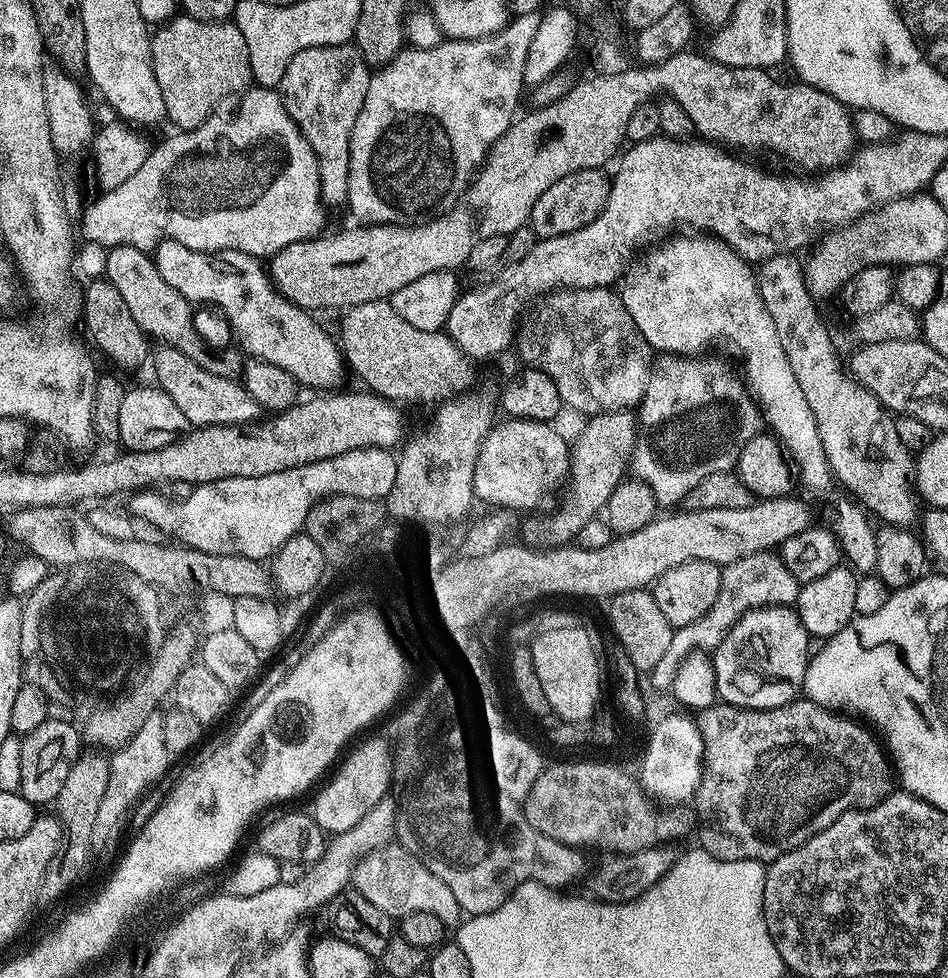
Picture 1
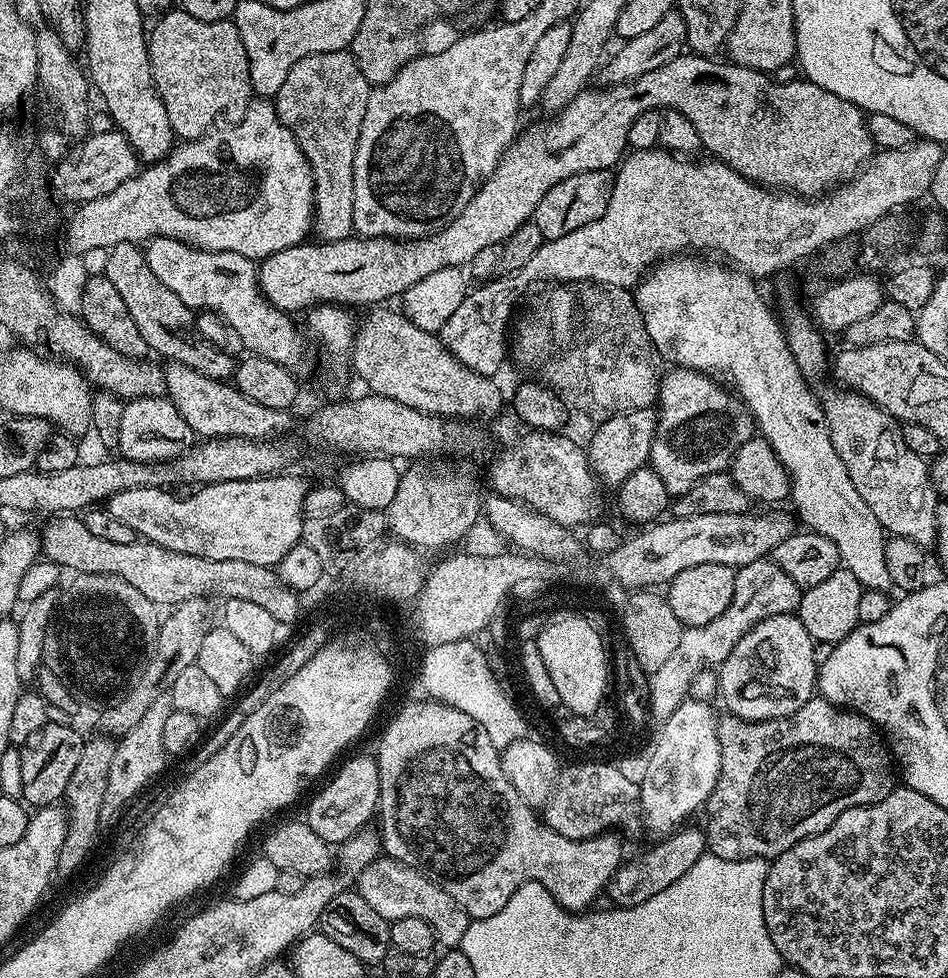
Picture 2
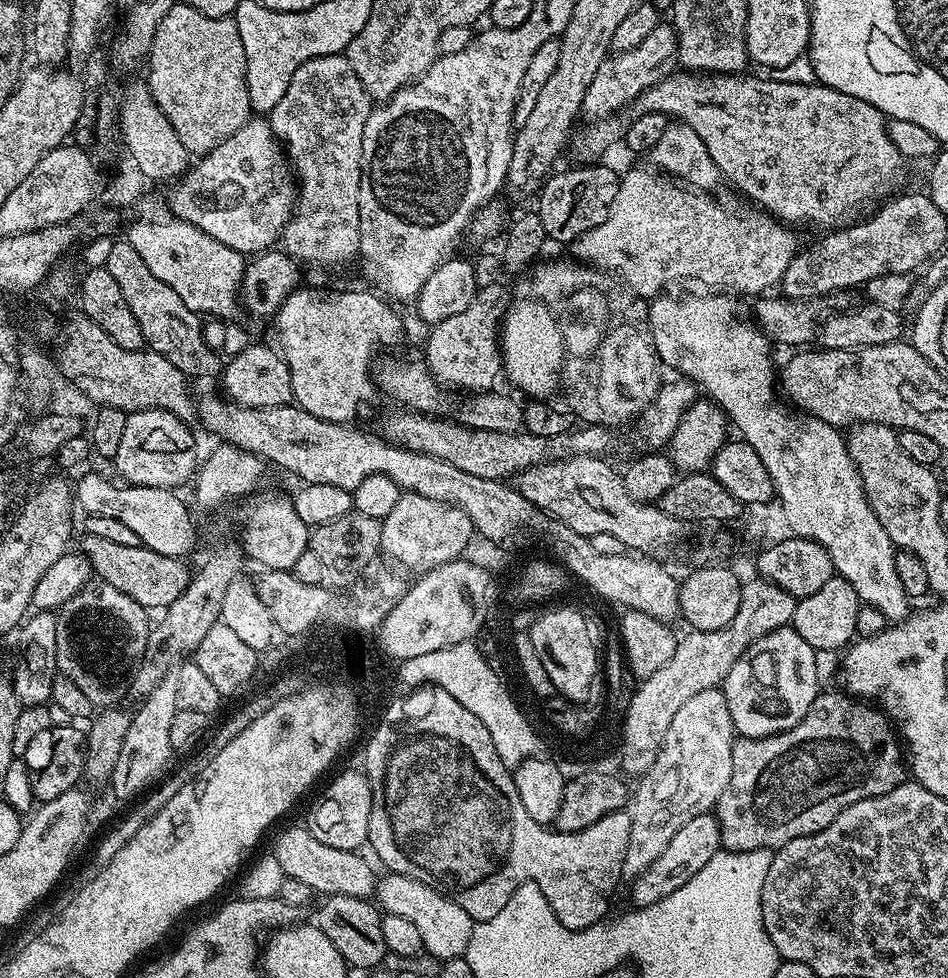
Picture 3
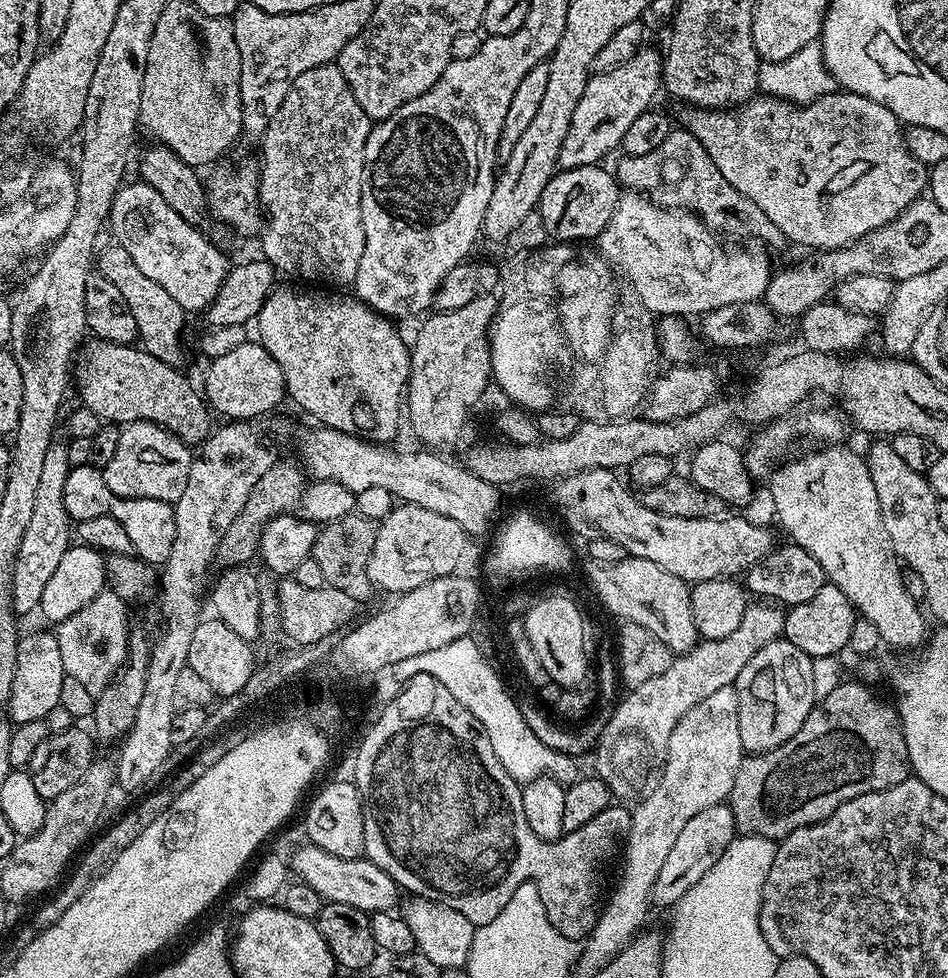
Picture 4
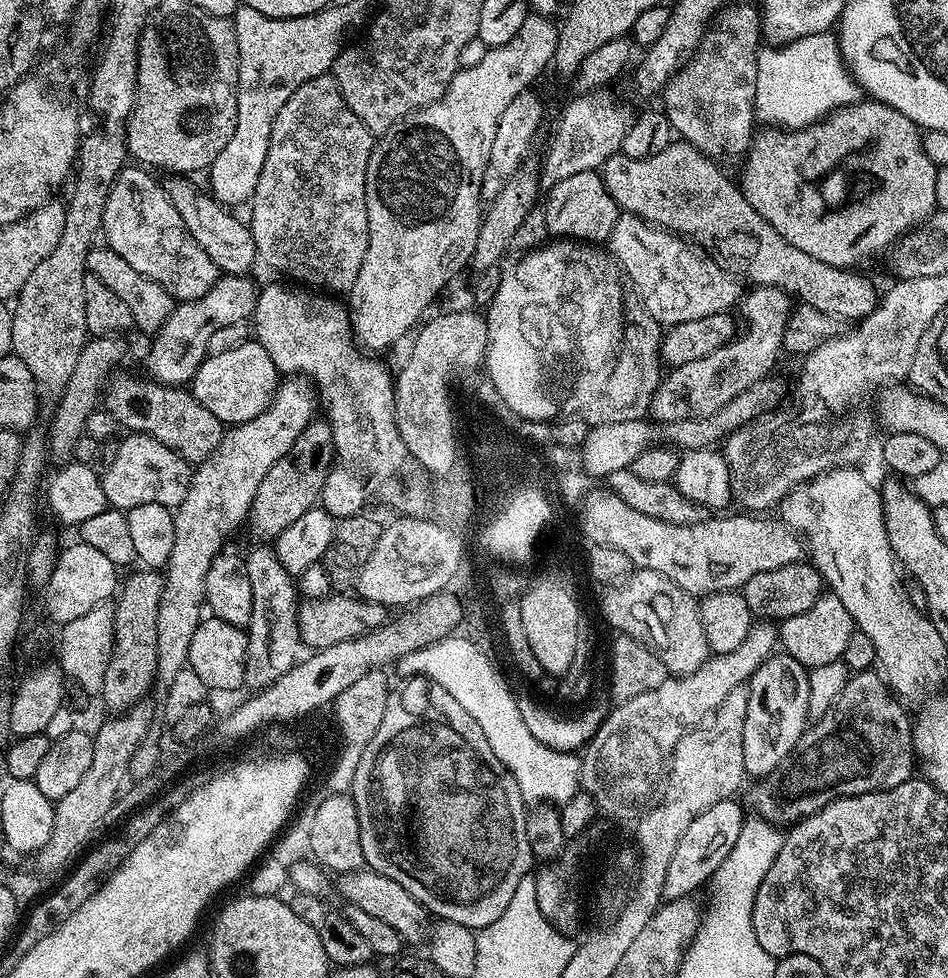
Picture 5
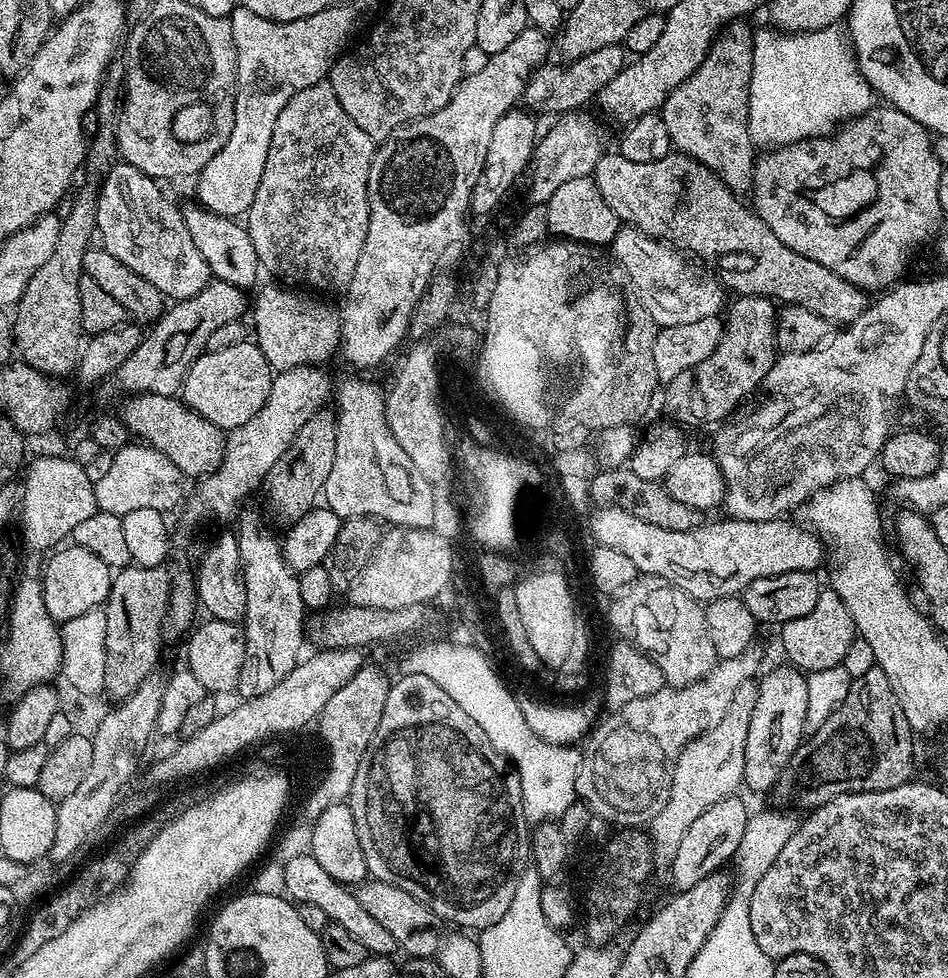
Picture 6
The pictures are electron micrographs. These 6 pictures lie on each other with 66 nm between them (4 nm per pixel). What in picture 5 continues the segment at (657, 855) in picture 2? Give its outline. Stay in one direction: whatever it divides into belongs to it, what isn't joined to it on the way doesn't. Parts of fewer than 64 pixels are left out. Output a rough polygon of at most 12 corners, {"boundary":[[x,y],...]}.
{"boundary":[[735,799],[702,810],[678,838],[664,900],[691,897],[734,850]]}

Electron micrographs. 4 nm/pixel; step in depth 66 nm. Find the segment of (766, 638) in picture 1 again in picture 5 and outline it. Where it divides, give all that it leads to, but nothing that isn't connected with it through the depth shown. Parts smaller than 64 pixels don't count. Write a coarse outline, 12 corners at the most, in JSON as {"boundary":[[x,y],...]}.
{"boundary":[[773,654],[746,687],[744,770],[758,778],[804,733],[809,669]]}

